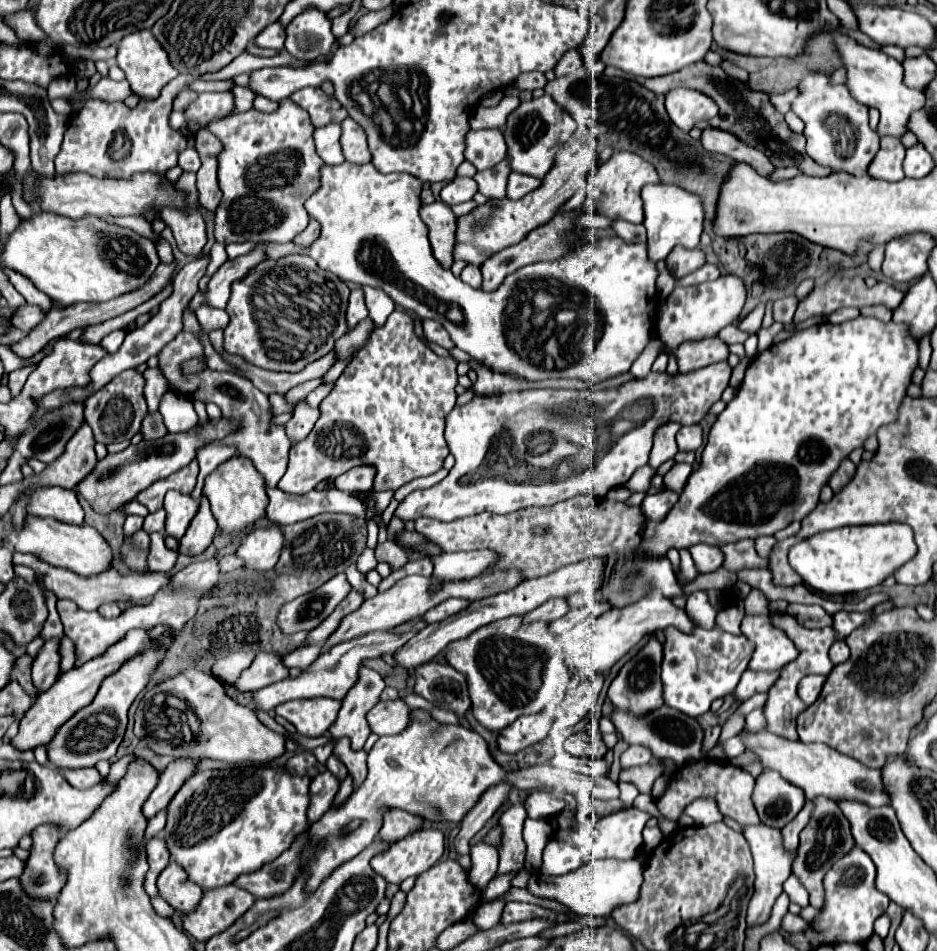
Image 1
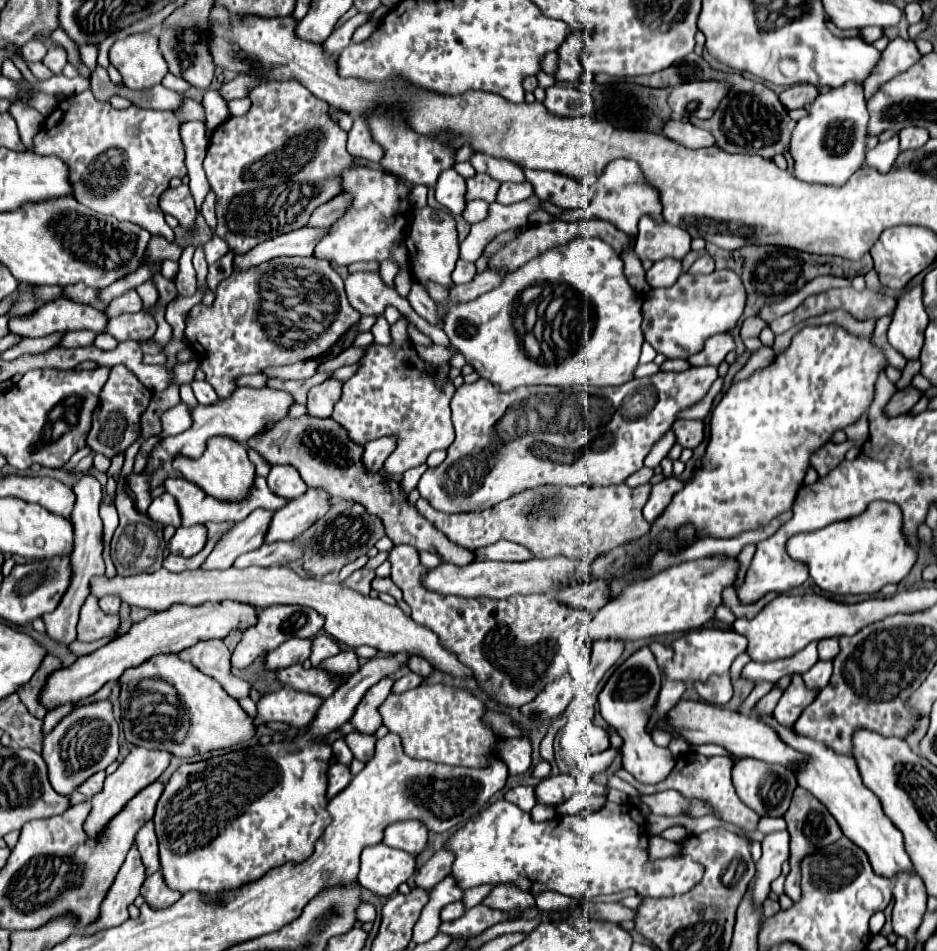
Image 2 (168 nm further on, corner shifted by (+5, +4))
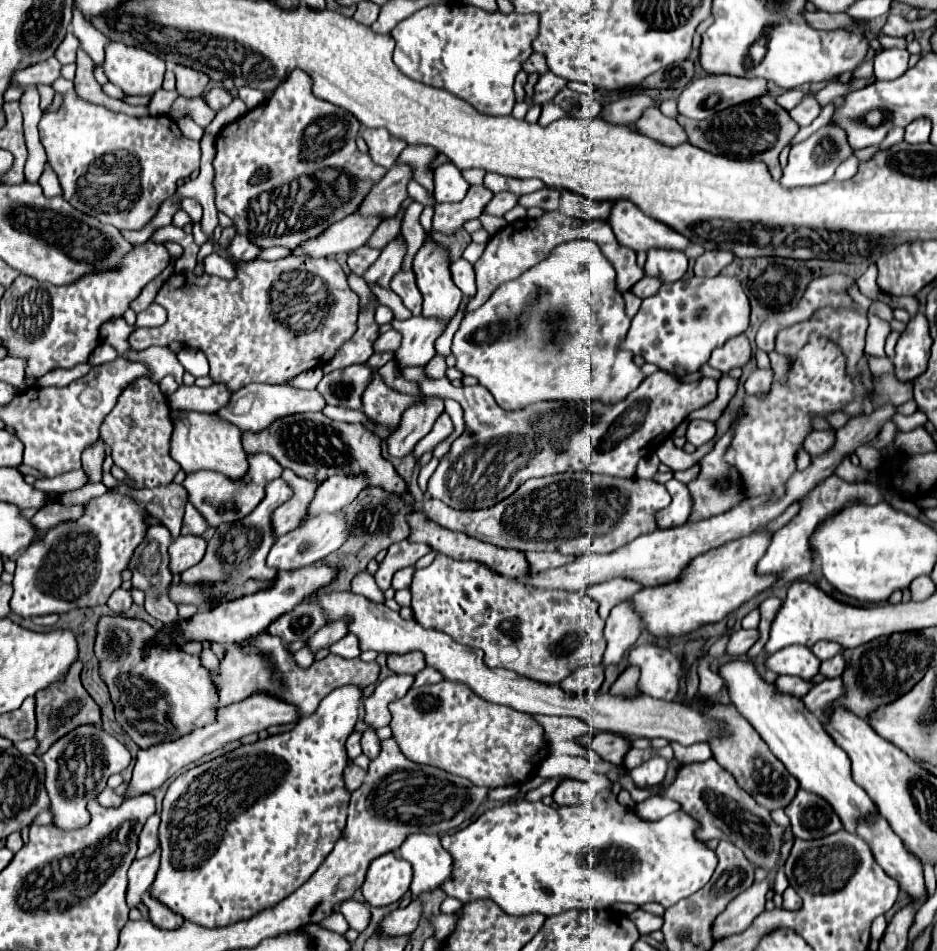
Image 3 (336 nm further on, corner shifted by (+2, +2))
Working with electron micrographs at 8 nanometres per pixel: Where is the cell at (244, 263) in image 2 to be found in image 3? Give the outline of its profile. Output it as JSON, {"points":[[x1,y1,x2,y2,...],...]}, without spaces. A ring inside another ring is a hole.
{"points":[[347,216,345,220,333,224,319,238,305,242,293,254,301,256,335,256,341,252,351,252,371,238,377,226,383,222,383,216]]}

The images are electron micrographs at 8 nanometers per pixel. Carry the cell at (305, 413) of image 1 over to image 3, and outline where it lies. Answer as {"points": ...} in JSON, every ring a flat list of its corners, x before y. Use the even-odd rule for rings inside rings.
{"points":[[353,364,349,368,333,370,323,376,317,390,325,396,327,404,361,408,361,396,373,378,375,368,367,364]]}

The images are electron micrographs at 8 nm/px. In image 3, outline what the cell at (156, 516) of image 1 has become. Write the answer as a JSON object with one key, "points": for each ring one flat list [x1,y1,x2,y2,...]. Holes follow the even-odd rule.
{"points":[[187,504,185,508,185,522,183,522,183,530,181,534,193,534,193,536,201,536,205,530,209,528,207,520,193,508,193,504]]}

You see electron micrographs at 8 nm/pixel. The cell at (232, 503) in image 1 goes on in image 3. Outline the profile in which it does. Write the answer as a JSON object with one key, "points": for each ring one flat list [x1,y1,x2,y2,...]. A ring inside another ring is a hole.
{"points":[[171,412,171,424,173,424,173,434,171,434,171,458,179,462,179,466,191,474,199,470,217,470,227,474,229,478,239,480,245,476,249,464,247,464,247,452,241,446,241,430,215,414,201,414,201,412]]}

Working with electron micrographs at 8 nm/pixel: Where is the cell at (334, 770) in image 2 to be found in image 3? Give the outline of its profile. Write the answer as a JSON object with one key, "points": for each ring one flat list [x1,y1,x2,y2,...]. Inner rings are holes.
{"points":[[351,762,351,764,347,766,347,770,345,770,345,786,353,792,359,784,363,784,365,774,367,774,367,772,365,772,363,768,359,768,357,764,353,764,353,762]]}

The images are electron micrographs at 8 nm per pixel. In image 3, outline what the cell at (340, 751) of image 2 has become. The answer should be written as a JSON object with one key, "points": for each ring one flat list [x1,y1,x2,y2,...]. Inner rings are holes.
{"points":[[353,732,351,736,349,736,349,740,347,740,347,754,349,754,349,758,353,760,353,758,357,758,363,750,361,750,361,736,363,736,363,732]]}

